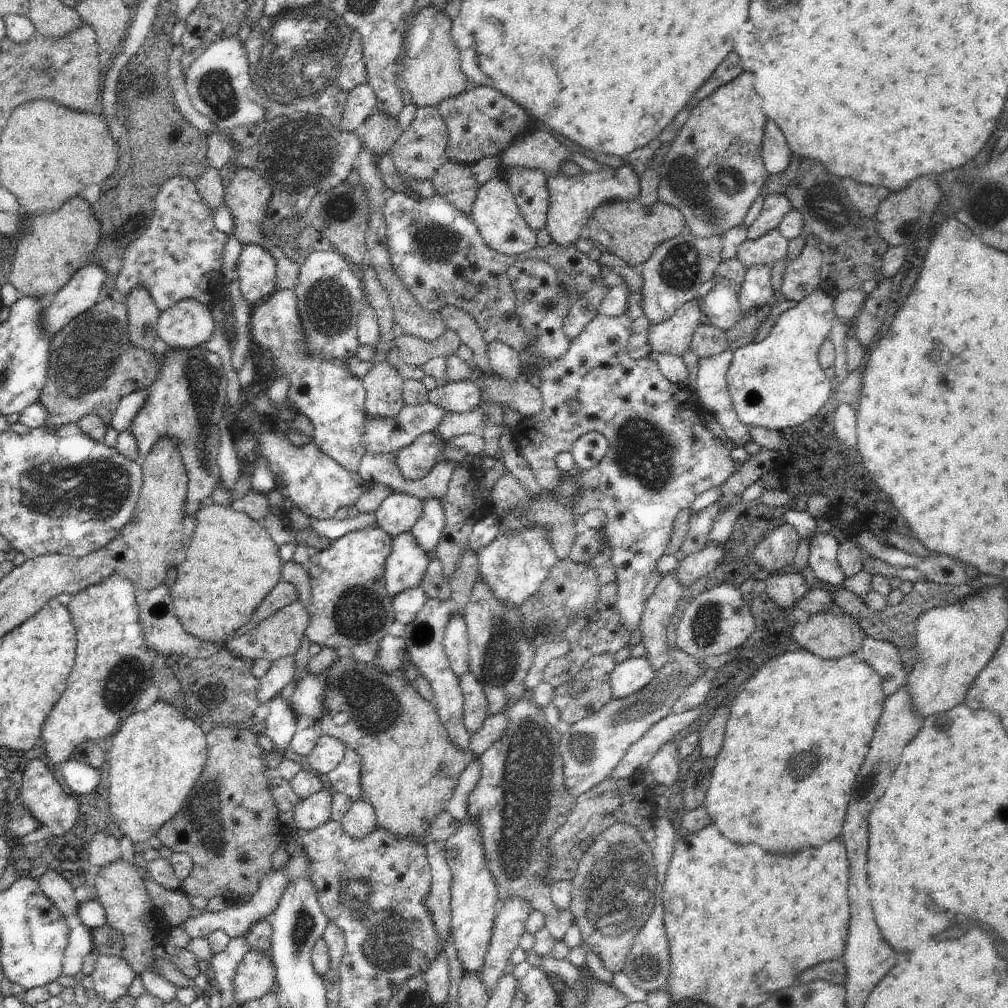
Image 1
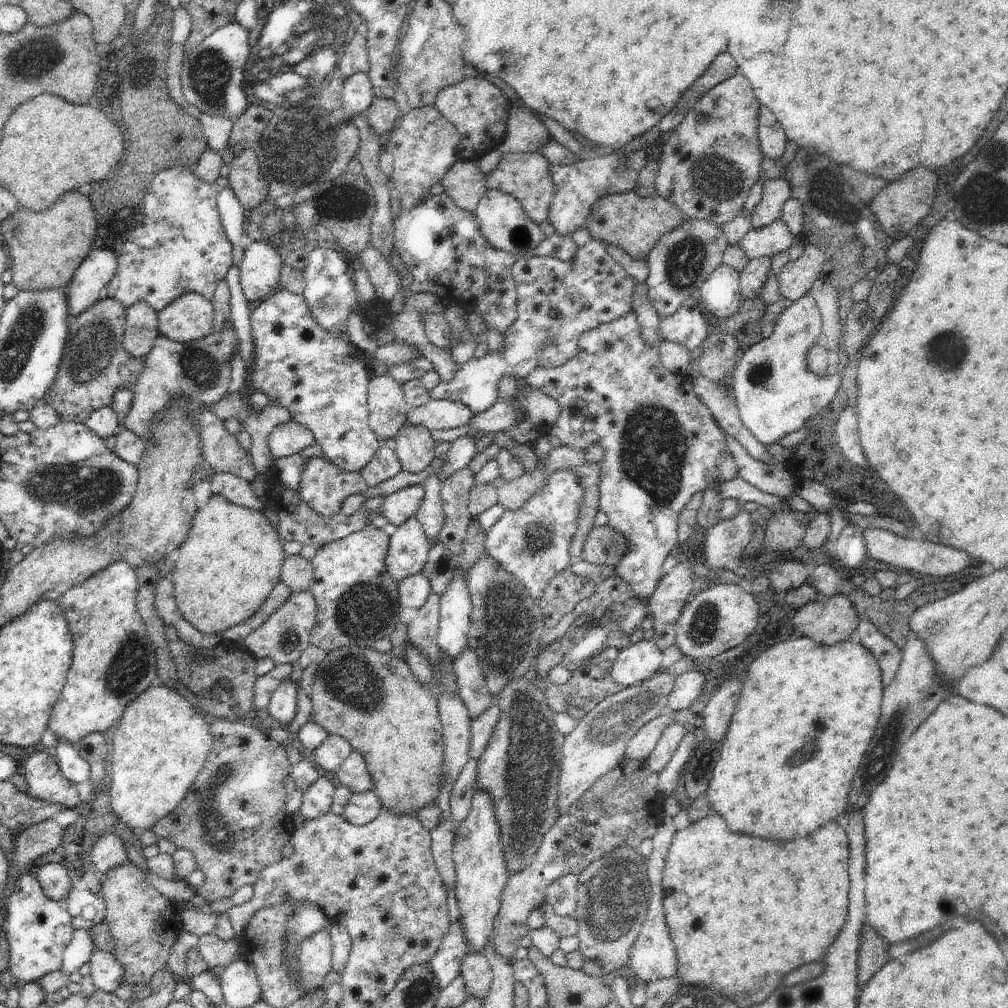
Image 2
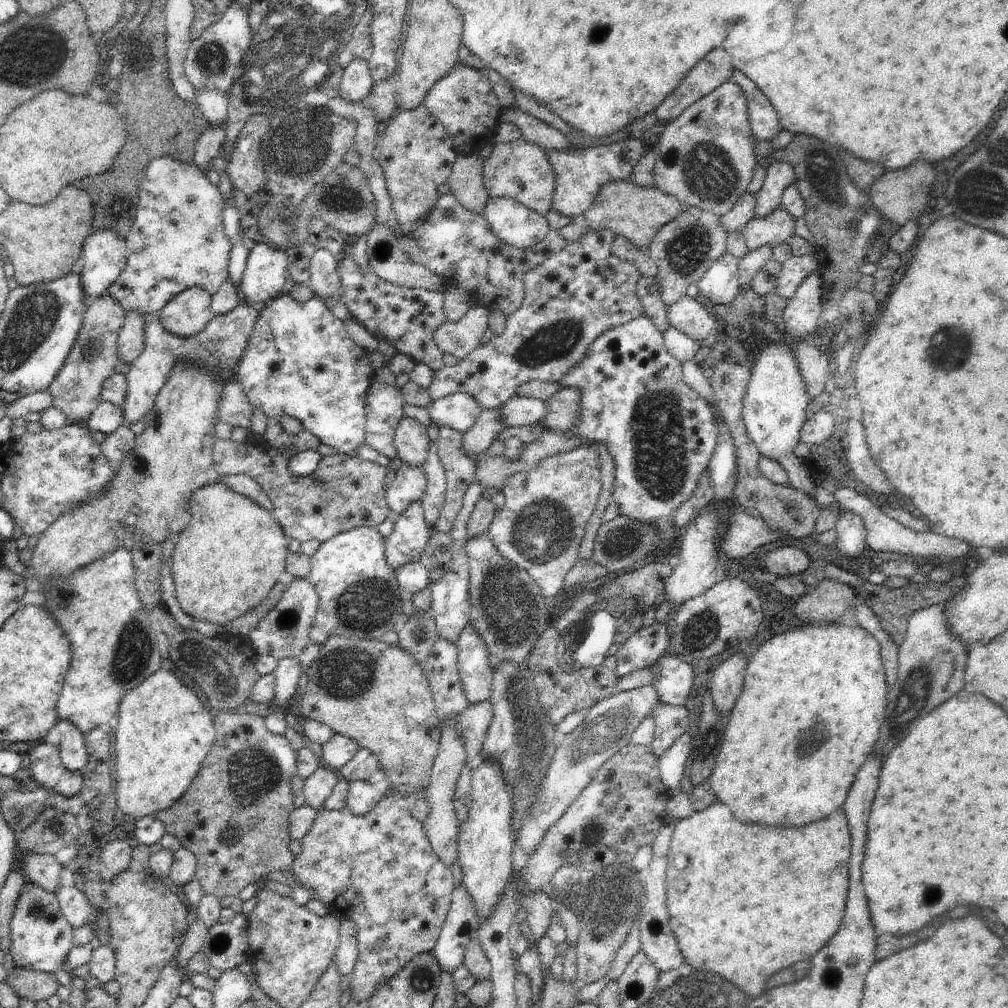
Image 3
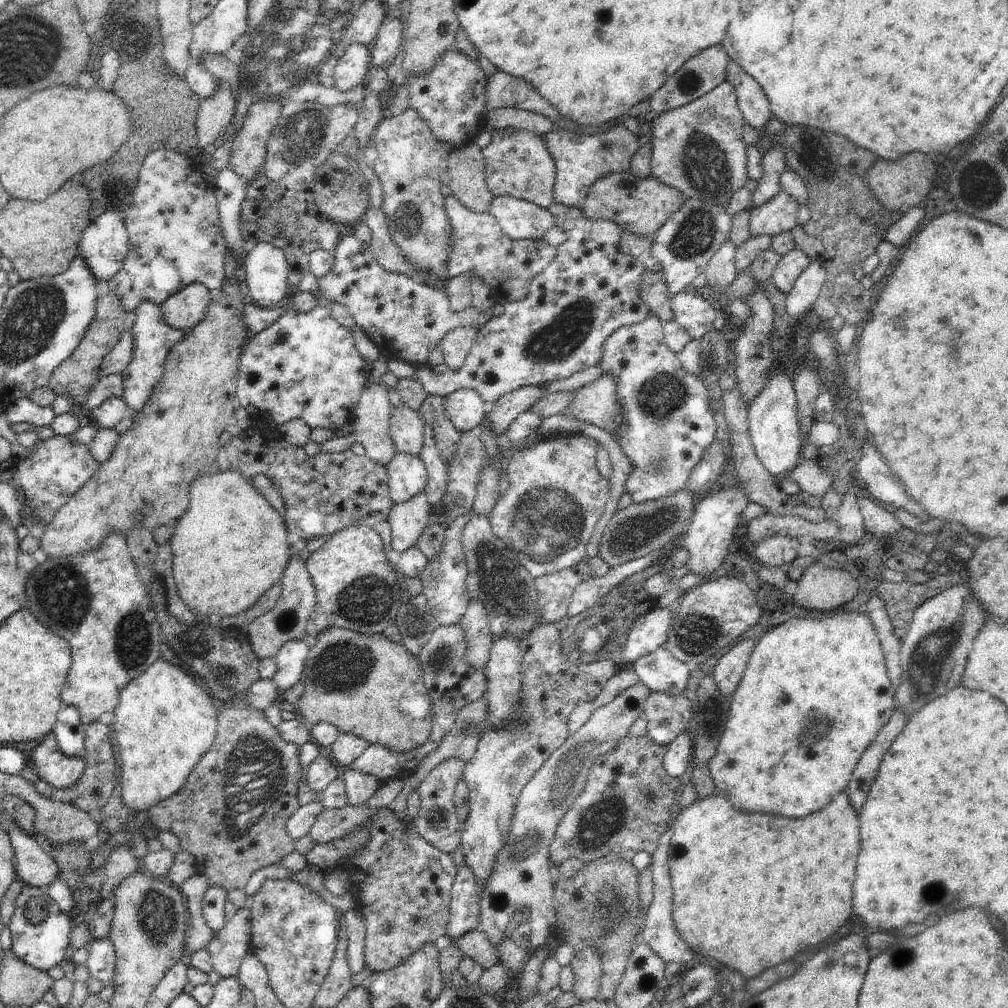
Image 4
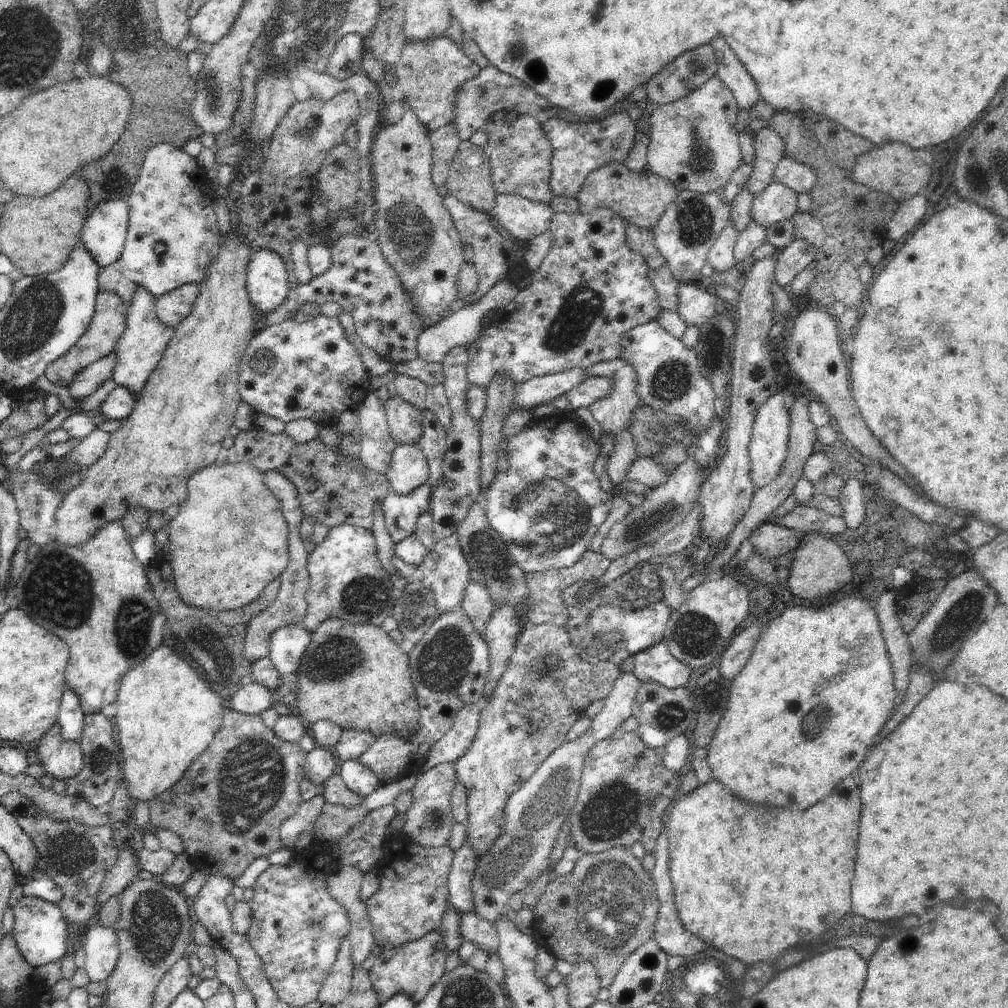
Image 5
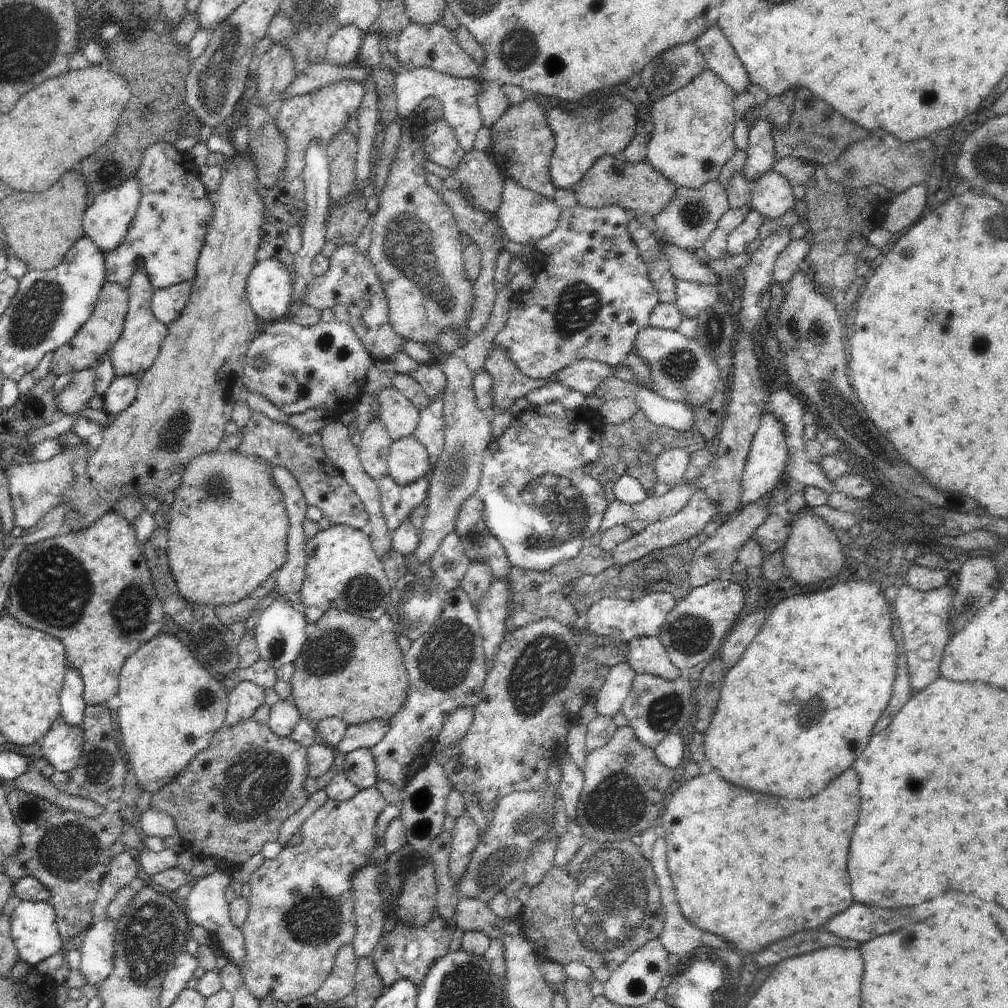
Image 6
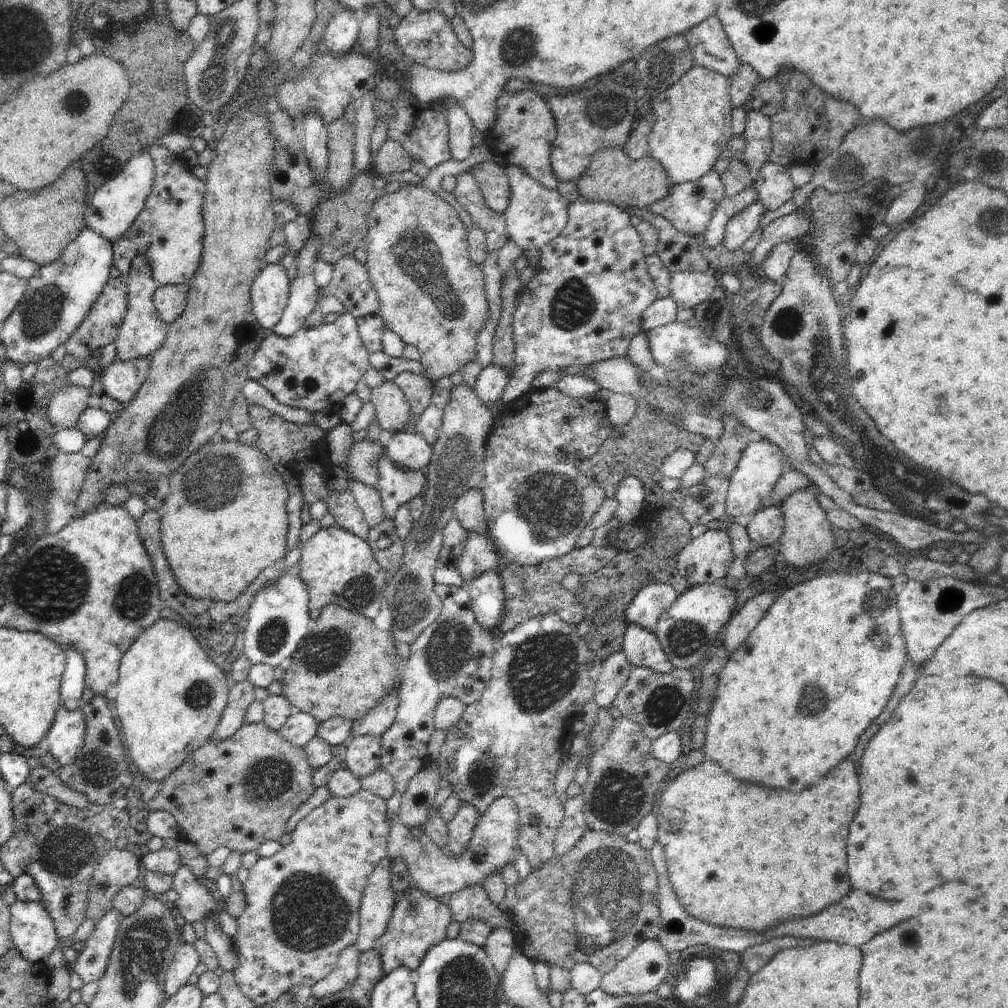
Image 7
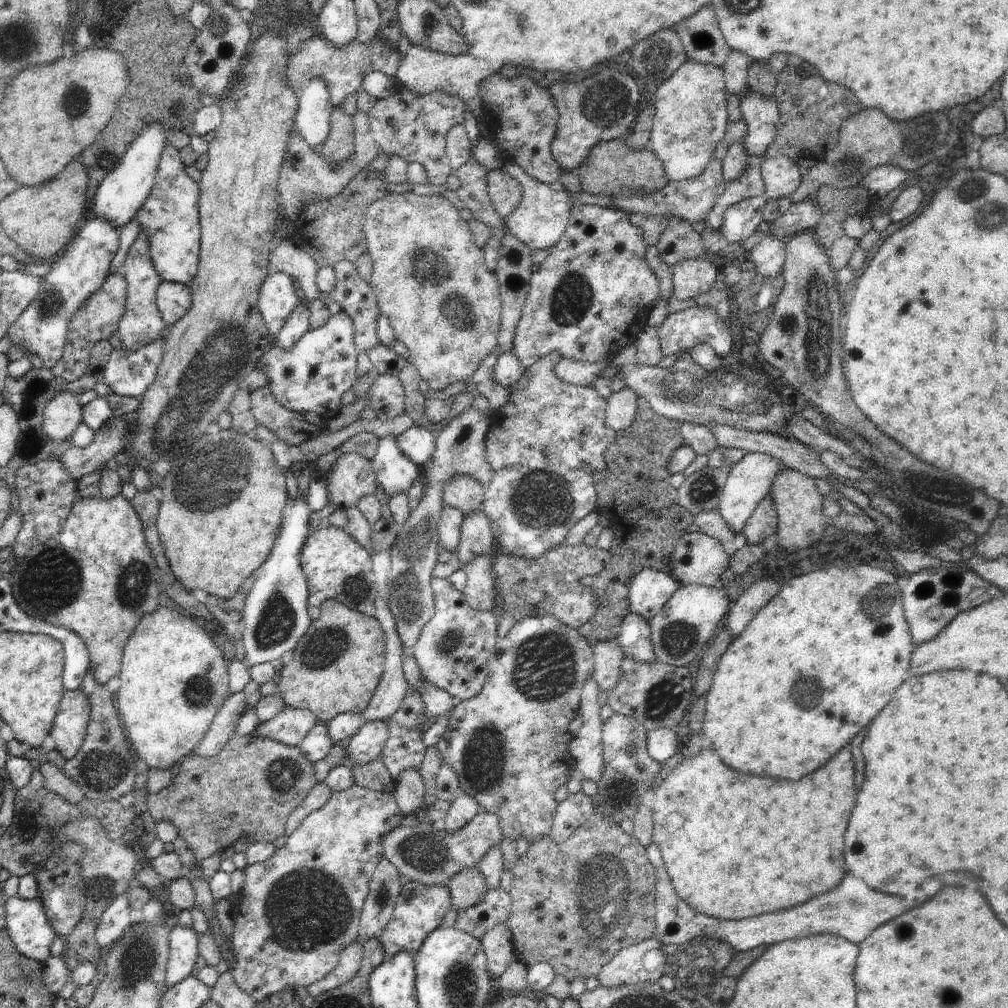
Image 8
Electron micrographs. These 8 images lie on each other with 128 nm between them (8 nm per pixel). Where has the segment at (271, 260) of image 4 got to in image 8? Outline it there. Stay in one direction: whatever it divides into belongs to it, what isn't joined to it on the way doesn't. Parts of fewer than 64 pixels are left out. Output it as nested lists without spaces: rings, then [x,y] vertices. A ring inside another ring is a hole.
[[[276,272],[266,276],[258,294],[258,310],[271,335],[275,337],[282,330],[298,300],[294,279],[288,273]]]

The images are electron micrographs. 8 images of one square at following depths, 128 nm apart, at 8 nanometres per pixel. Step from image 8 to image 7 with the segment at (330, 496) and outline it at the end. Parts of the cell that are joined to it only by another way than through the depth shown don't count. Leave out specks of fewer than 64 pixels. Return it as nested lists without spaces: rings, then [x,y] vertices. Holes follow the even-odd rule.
[[[366,438],[355,443],[348,458],[348,466],[346,466],[348,476],[366,486],[376,487],[380,474],[378,460],[382,458],[380,454],[384,449],[380,442],[372,442]]]

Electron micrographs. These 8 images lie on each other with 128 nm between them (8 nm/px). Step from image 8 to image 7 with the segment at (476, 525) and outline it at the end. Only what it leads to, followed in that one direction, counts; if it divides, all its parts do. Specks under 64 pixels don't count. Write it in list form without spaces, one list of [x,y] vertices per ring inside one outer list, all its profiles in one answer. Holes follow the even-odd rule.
[[[472,532],[467,536],[464,552],[455,562],[466,588],[478,576],[500,568],[499,554],[496,554],[494,546],[495,542],[492,538],[486,538],[478,532]]]

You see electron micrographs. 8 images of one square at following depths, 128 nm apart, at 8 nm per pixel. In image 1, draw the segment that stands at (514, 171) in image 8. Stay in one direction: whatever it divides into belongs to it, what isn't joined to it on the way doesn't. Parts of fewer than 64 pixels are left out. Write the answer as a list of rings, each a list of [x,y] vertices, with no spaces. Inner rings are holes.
[[[505,171],[500,172],[492,180],[488,180],[486,184],[479,187],[473,202],[472,212],[470,212],[470,218],[474,220],[482,240],[496,252],[516,256],[537,246],[536,232],[530,230],[530,227],[526,224],[524,216],[522,216],[522,212],[516,204],[515,196],[510,190]]]

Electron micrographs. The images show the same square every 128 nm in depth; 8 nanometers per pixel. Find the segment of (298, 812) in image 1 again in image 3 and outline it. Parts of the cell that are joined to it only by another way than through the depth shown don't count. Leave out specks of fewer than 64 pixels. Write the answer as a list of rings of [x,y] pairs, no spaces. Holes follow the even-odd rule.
[[[320,763],[318,770],[315,770],[308,780],[305,780],[303,795],[306,798],[306,805],[311,806],[314,810],[322,809],[339,779],[340,775],[337,771]]]

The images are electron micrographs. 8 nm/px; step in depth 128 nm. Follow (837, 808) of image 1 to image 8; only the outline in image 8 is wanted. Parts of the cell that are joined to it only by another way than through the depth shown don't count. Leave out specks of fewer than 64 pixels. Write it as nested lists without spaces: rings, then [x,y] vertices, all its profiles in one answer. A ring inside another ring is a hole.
[[[851,565],[830,566],[826,570],[792,578],[786,586],[782,586],[780,592],[754,616],[746,629],[733,638],[733,642],[718,662],[714,680],[706,695],[705,716],[700,731],[705,746],[708,747],[710,742],[718,752],[718,756],[722,758],[722,762],[726,762],[726,766],[732,766],[740,772],[758,774],[758,776],[778,776],[778,778],[798,780],[814,772],[818,766],[822,766],[830,756],[834,756],[842,746],[846,746],[852,738],[855,738],[856,734],[859,735],[868,726],[868,722],[876,718],[876,714],[880,714],[880,710],[894,698],[896,690],[909,677],[908,670],[915,648],[904,614],[902,588],[903,583],[900,578],[870,565],[860,565],[856,568]]]

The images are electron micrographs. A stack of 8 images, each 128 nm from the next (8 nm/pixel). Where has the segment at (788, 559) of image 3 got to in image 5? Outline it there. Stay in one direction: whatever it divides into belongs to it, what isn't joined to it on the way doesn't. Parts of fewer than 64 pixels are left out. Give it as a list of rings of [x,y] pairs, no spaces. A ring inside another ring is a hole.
[[[768,520],[752,532],[749,540],[754,552],[775,561],[795,551],[802,542],[802,536],[800,531],[788,530]]]

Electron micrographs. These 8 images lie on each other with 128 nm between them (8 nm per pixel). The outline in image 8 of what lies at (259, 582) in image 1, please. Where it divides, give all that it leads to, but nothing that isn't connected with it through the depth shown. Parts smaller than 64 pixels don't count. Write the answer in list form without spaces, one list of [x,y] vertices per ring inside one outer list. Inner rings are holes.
[[[217,422],[208,426],[207,432],[214,434],[214,436],[204,434],[202,438],[198,438],[198,442],[194,444],[194,448],[190,446],[187,452],[179,455],[173,461],[172,469],[165,478],[165,486],[163,488],[165,497],[159,506],[157,530],[172,573],[185,590],[191,592],[193,589],[202,589],[209,595],[217,596],[222,599],[230,599],[237,594],[238,588],[240,588],[242,582],[268,559],[272,548],[276,545],[275,541],[277,540],[279,529],[282,525],[283,512],[287,506],[287,479],[285,470],[277,464],[272,453],[273,450],[268,443],[260,439],[250,438],[248,435],[238,434],[238,432],[232,430],[232,427],[228,430],[221,430]]]

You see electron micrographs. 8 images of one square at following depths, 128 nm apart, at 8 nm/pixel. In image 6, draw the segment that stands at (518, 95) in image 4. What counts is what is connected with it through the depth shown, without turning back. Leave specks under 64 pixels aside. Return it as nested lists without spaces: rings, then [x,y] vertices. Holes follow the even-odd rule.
[[[417,68],[398,73],[395,75],[397,114],[406,119],[415,113],[415,108],[422,99],[432,97],[440,100],[444,108],[444,119],[454,128],[459,146],[468,152],[473,149],[476,134],[483,126],[480,110],[478,110],[478,96],[482,96],[478,80],[482,80],[479,75],[468,78],[453,77],[431,68]]]

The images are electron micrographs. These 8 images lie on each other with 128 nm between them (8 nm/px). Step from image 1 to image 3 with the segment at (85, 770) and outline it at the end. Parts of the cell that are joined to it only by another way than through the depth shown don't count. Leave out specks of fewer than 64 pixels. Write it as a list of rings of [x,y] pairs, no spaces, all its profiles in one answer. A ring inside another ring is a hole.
[[[60,720],[44,737],[44,742],[57,746],[60,750],[60,760],[70,772],[85,770],[87,752],[84,746],[84,736],[72,722]]]

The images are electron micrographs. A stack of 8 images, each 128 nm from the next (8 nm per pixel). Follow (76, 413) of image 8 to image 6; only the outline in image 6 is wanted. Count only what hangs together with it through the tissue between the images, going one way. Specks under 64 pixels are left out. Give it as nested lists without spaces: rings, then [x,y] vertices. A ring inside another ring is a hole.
[[[98,362],[80,372],[74,373],[71,380],[56,398],[59,415],[76,414],[84,411],[94,398],[96,386],[96,367]]]

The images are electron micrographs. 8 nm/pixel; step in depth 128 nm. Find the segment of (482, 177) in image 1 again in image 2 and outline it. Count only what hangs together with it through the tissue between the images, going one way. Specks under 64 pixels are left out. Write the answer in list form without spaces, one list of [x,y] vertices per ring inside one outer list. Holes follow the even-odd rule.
[[[524,104],[521,106],[512,105],[506,136],[494,150],[489,150],[479,158],[480,172],[484,176],[490,174],[498,166],[498,162],[502,160],[504,154],[541,153],[546,142],[550,142],[552,139],[549,129],[543,122],[540,122],[531,109]]]

